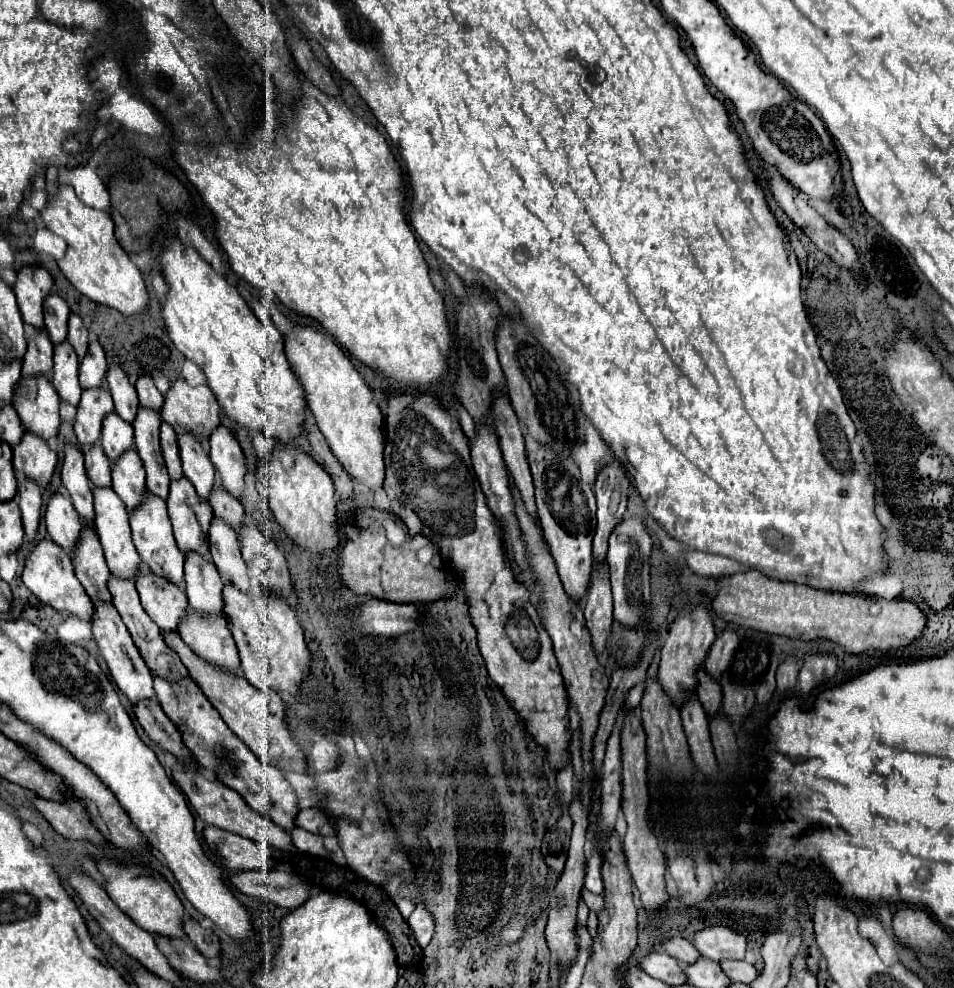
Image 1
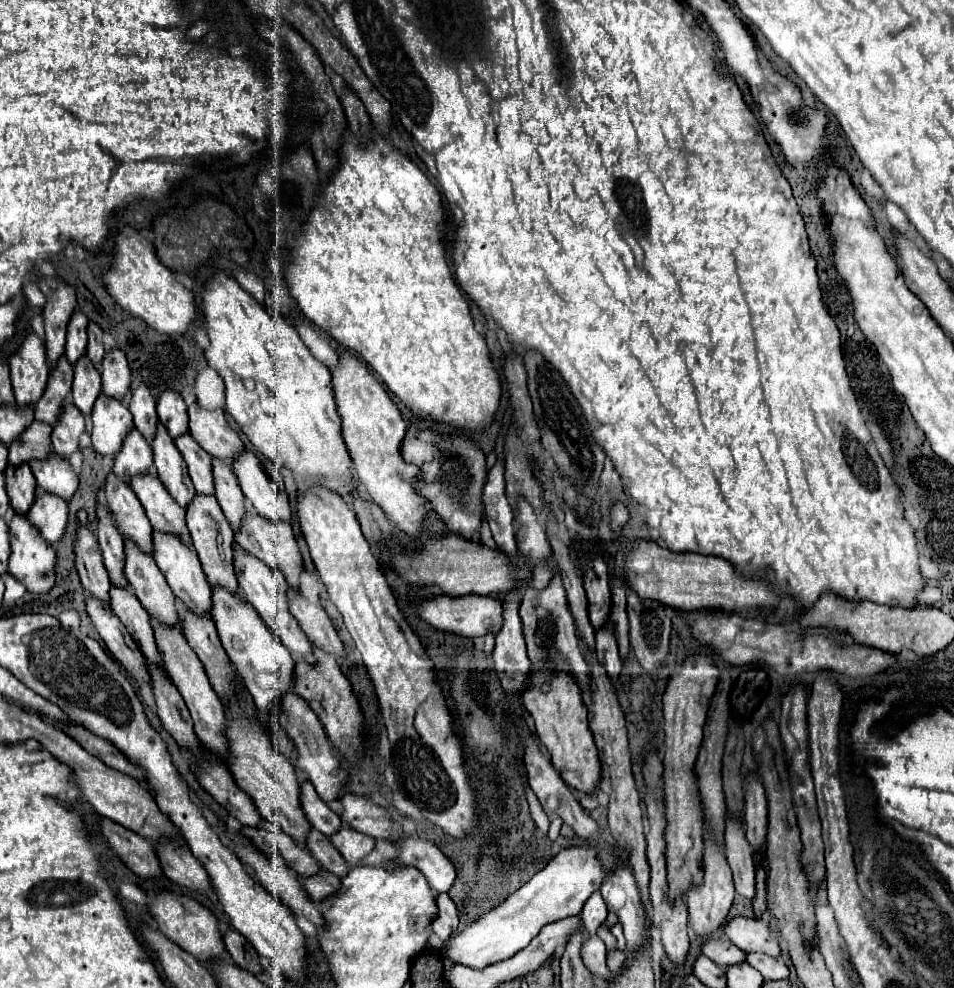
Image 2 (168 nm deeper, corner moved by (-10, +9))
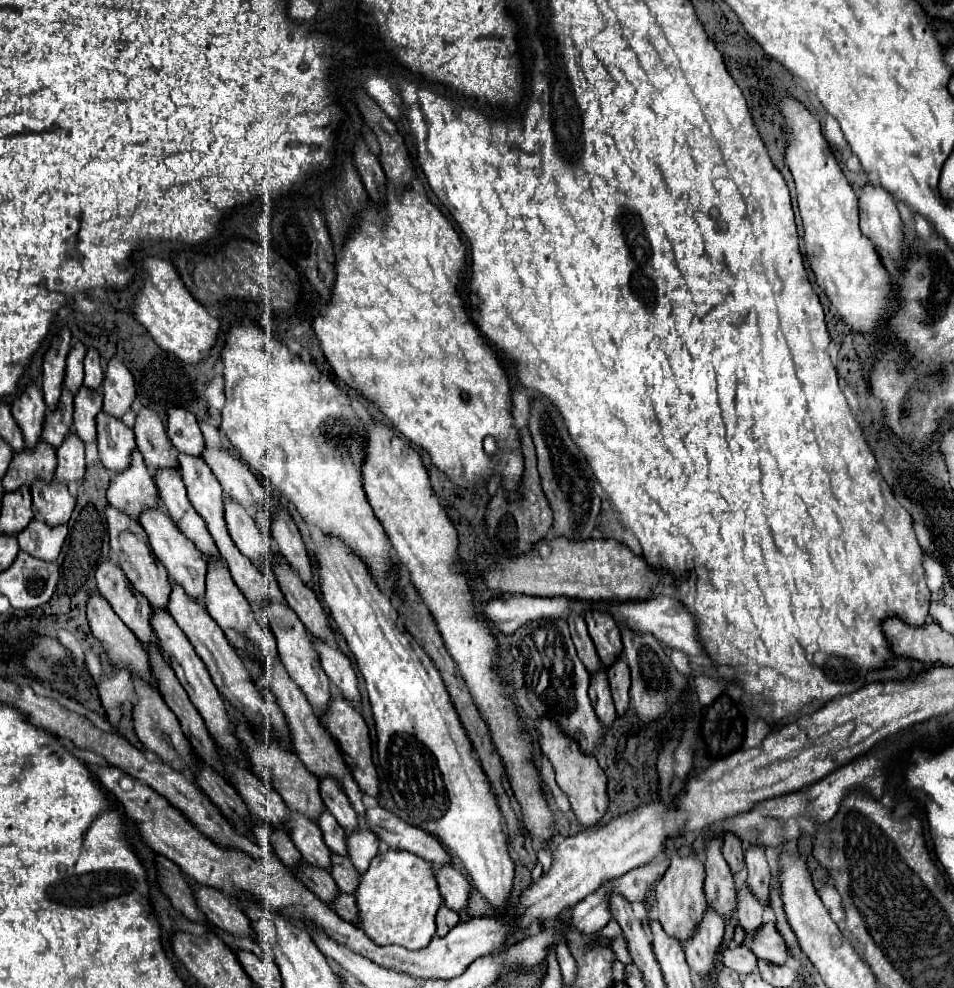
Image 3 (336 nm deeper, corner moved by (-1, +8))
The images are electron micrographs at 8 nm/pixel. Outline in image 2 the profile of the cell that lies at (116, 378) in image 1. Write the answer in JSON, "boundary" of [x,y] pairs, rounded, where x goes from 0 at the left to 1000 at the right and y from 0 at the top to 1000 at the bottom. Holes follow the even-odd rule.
{"boundary":[[[145,388],[145,392],[136,394],[138,406],[136,406],[136,418],[140,422],[140,432],[153,442],[153,446],[159,446],[164,438],[164,406],[157,398],[157,394],[151,388]]]}

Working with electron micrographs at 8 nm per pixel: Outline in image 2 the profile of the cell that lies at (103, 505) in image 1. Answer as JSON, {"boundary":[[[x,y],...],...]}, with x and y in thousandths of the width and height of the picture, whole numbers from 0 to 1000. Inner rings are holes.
{"boundary":[[[130,546],[130,562],[130,582],[151,616],[157,622],[172,624],[174,631],[182,631],[180,635],[187,635],[182,600],[176,594],[161,566],[155,560],[151,560],[145,552],[140,552],[140,548],[136,546]]]}

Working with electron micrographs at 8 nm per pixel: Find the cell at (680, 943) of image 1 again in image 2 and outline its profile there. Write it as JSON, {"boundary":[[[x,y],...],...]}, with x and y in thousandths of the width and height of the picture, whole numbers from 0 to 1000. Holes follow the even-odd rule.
{"boundary":[[[738,950],[736,954],[736,967],[746,971],[753,977],[767,977],[767,975],[778,975],[782,965],[778,965],[771,956],[767,956],[761,950]]]}

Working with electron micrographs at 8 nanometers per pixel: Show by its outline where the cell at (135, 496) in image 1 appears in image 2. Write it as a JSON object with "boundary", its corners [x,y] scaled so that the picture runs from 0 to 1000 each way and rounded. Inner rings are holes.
{"boundary":[[[149,479],[138,483],[136,493],[147,505],[153,523],[161,535],[187,539],[195,550],[199,550],[199,541],[193,527],[195,517],[178,503],[164,479]]]}

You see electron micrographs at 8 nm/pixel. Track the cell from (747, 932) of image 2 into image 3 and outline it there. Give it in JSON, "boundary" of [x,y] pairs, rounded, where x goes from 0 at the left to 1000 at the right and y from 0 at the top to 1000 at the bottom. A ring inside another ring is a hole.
{"boundary":[[[802,935],[794,947],[789,949],[787,962],[794,966],[794,970],[800,970],[804,974],[810,976],[823,976],[825,970],[829,968],[823,951],[819,949],[817,941],[812,939],[812,935]]]}

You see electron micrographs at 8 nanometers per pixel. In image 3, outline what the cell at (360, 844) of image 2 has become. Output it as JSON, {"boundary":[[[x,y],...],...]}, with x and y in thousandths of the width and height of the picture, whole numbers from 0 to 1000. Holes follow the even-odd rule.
{"boundary":[[[374,840],[364,846],[364,858],[366,858],[368,872],[381,885],[381,883],[385,883],[389,870],[397,864],[397,848],[391,842]]]}

